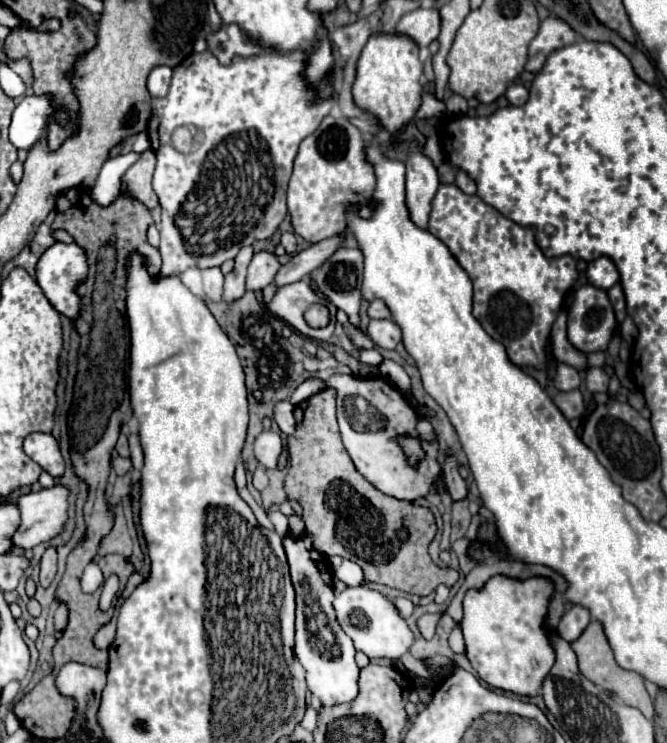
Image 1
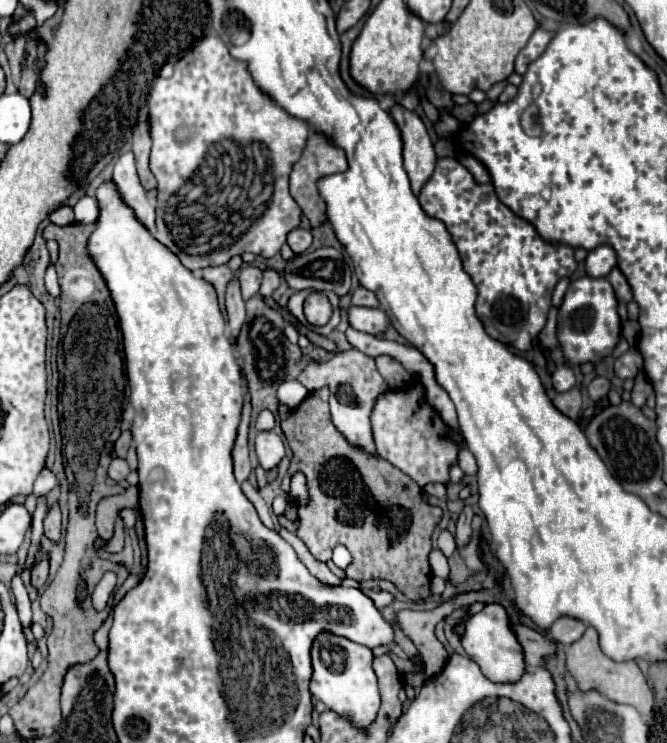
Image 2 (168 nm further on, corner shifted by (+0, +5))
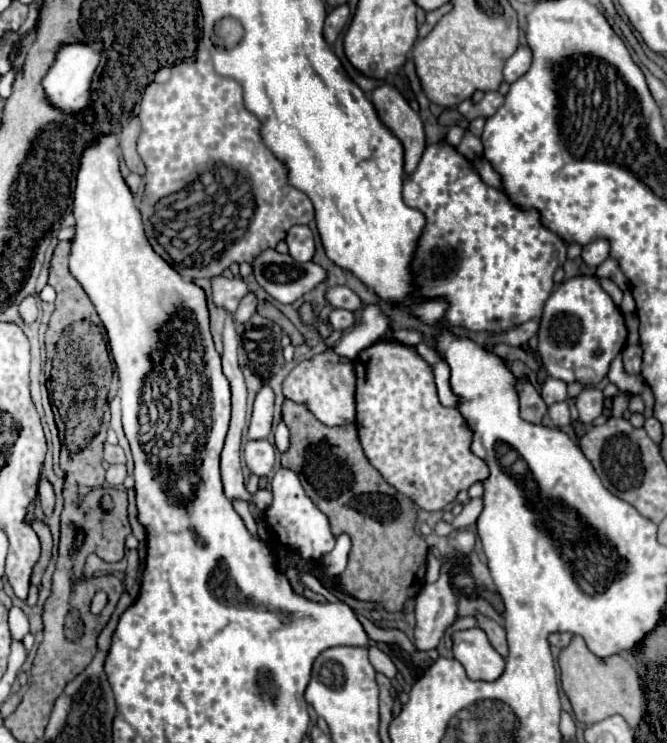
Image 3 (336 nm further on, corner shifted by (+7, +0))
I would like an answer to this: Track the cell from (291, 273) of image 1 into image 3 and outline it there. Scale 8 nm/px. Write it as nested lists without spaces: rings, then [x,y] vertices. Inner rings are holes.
[[[248,293],[248,295],[240,301],[238,309],[234,311],[234,319],[236,319],[236,323],[246,323],[254,313],[256,313],[256,297],[254,297],[252,293]]]

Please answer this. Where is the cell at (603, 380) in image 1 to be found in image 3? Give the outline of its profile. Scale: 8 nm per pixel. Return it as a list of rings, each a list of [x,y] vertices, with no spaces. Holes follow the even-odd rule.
[[[584,387],[580,395],[576,397],[576,409],[578,409],[578,419],[584,425],[590,425],[596,417],[602,415],[604,411],[604,397],[602,391],[596,387]]]

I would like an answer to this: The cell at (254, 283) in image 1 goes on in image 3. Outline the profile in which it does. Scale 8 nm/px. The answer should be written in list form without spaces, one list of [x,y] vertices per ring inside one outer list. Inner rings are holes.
[[[218,275],[218,277],[212,277],[210,283],[212,283],[214,305],[226,309],[228,313],[234,313],[240,299],[248,293],[248,287],[242,279],[226,279],[226,277]]]

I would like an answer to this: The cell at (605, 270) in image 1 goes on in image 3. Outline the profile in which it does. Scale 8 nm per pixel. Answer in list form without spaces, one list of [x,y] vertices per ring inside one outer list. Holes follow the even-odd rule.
[[[596,239],[582,247],[582,259],[588,267],[598,267],[610,257],[610,243],[606,239]]]

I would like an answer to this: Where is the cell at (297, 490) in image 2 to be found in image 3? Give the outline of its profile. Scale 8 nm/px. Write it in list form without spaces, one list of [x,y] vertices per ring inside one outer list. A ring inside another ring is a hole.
[[[280,469],[274,475],[270,489],[274,499],[266,509],[266,523],[270,533],[278,539],[278,543],[284,545],[288,551],[296,553],[298,557],[312,561],[320,561],[326,553],[330,553],[334,549],[334,535],[330,531],[328,517],[304,493],[304,487],[296,473],[290,469]]]

